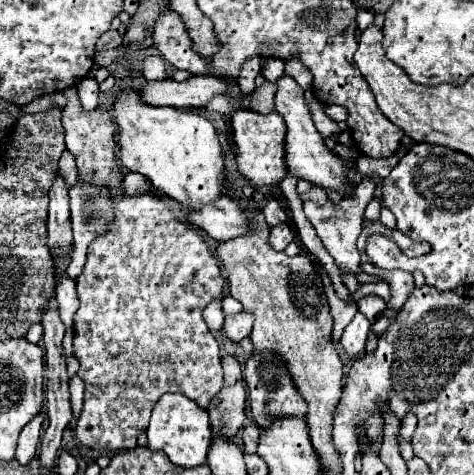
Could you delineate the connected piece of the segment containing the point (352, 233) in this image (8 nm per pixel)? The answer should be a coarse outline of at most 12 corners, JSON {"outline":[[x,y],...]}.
{"outline":[[376,182],[338,206],[304,202],[306,218],[342,272],[360,272],[356,240]]}

